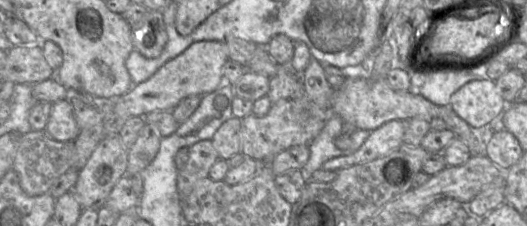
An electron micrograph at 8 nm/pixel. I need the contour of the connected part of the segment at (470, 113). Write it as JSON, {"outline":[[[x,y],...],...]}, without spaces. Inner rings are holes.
{"outline":[[[489,78],[463,85],[451,96],[449,105],[474,130],[497,123],[508,106],[496,82]]]}

